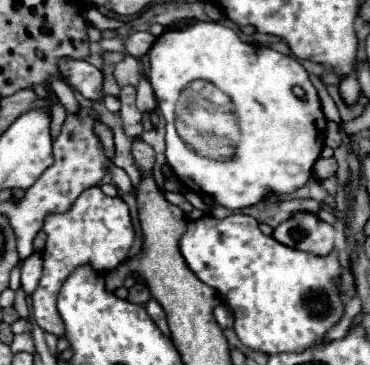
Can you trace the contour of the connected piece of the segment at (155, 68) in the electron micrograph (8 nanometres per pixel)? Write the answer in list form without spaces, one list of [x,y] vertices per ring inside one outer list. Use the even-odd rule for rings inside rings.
[[[194,22],[158,36],[148,52],[148,60],[150,84],[166,118],[166,160],[188,190],[208,194],[224,208],[240,210],[258,204],[268,194],[292,194],[312,178],[312,166],[324,146],[326,118],[316,88],[296,58],[260,44],[246,44],[232,28],[220,22]],[[198,78],[216,84],[236,106],[240,142],[230,160],[216,162],[198,156],[176,134],[176,100],[182,88]],[[292,86],[304,88],[304,98],[294,96]]]

